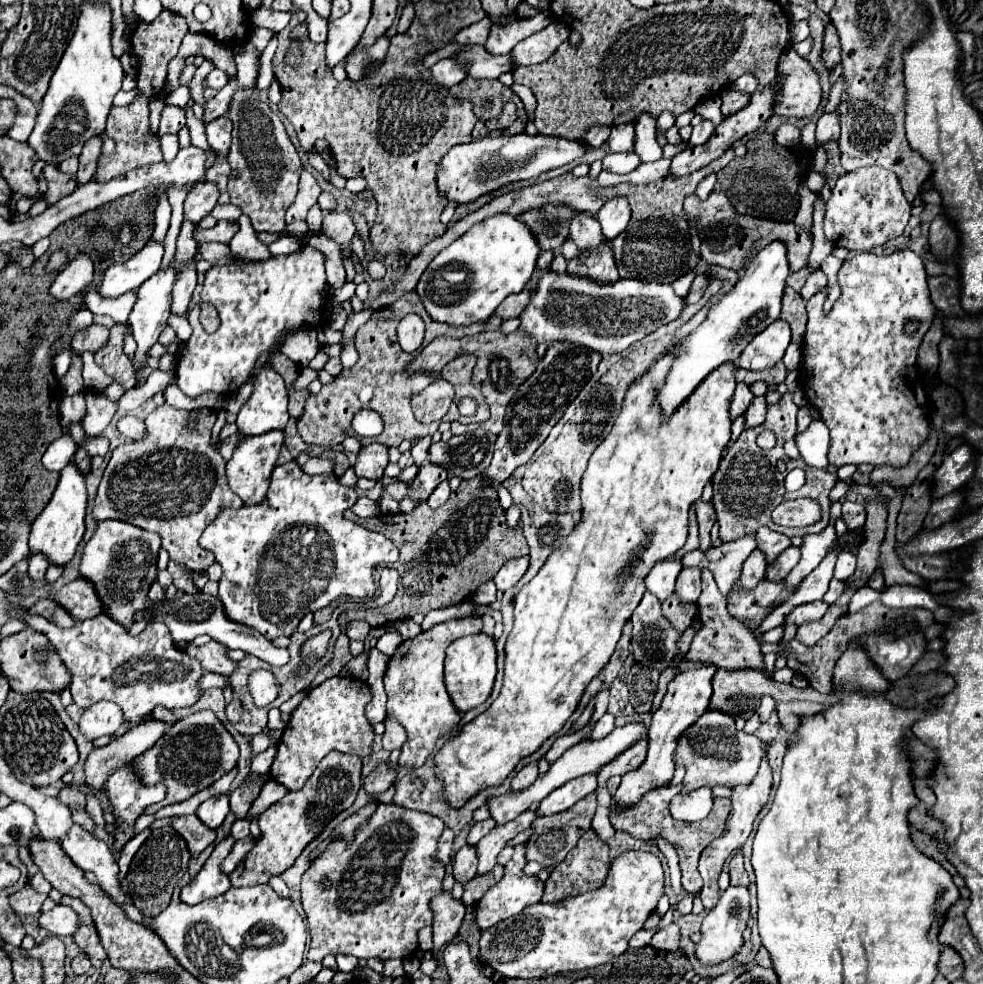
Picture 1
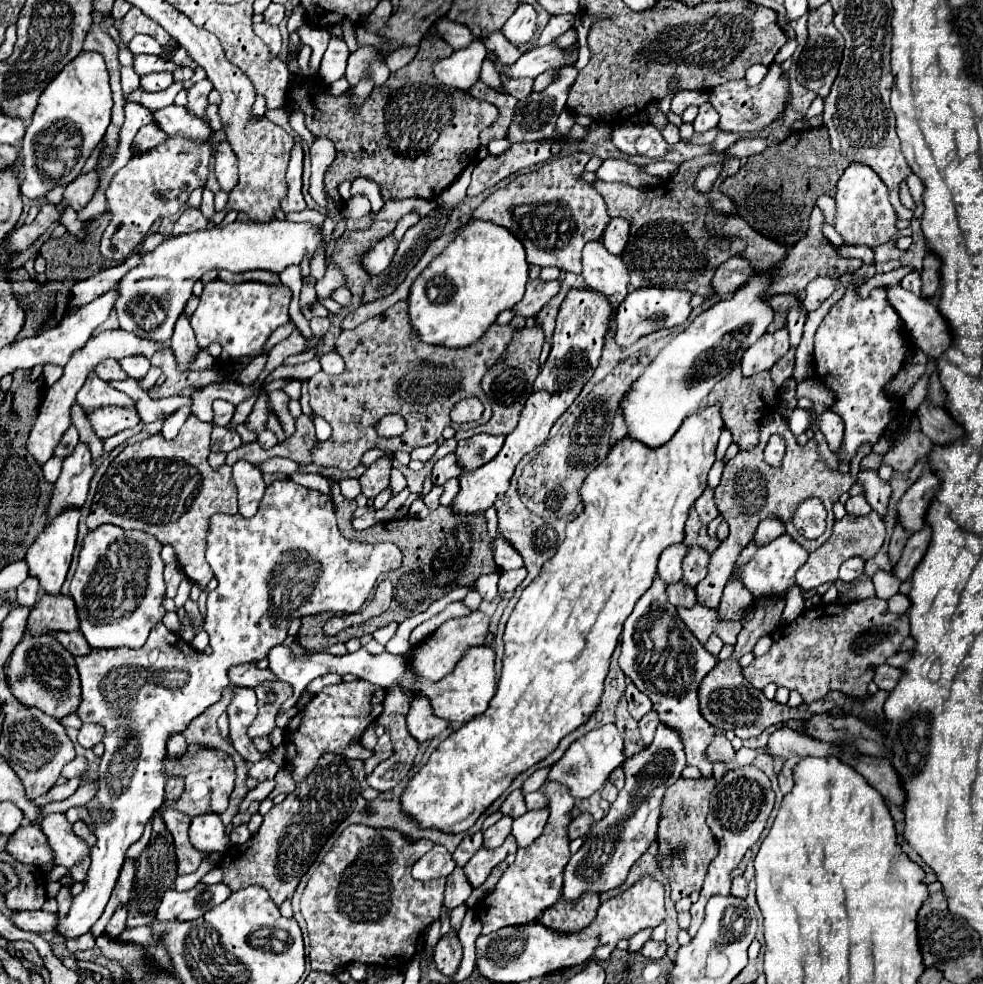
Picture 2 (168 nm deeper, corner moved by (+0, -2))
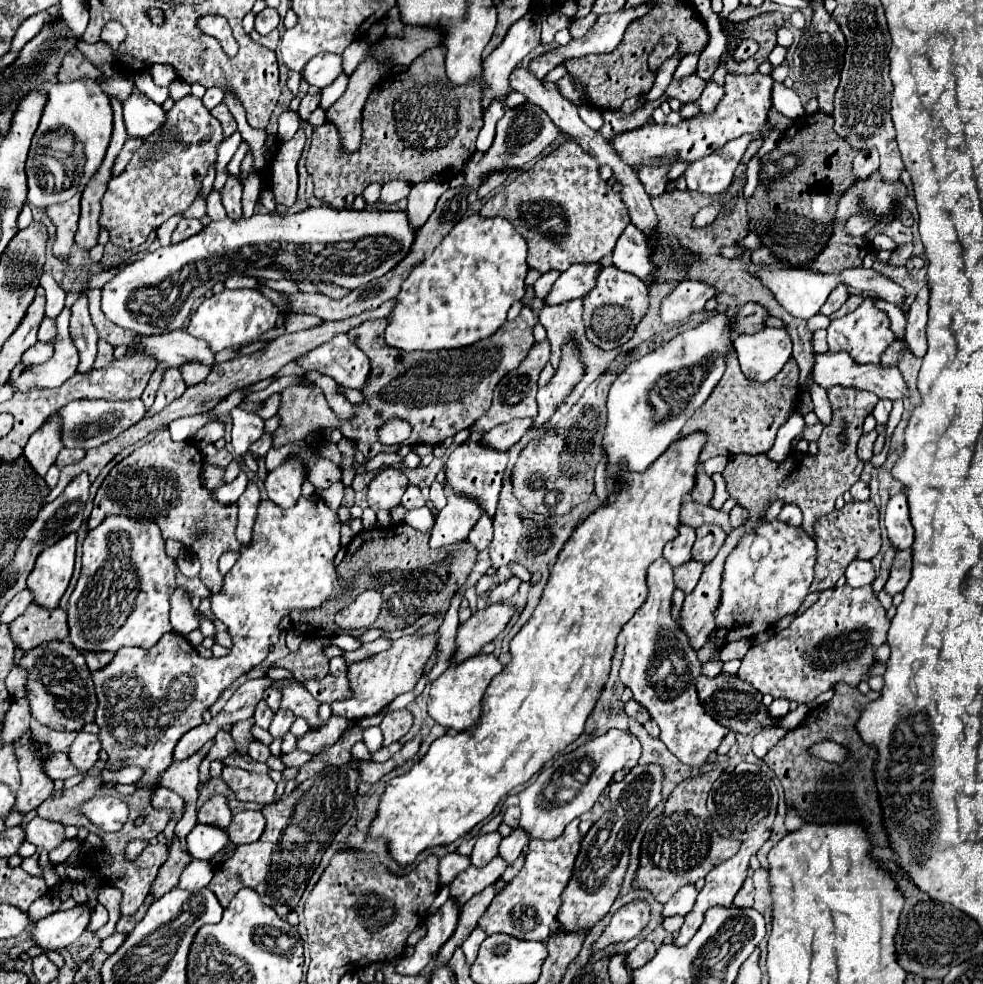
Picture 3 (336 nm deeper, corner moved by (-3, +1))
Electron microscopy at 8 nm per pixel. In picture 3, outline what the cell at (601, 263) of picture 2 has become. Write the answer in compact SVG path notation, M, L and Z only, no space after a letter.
M604 265L598 273L594 289L590 289L584 297L584 323L586 323L586 335L592 343L596 343L602 349L614 349L624 345L640 317L648 309L648 287L638 279L636 275L630 275L626 271L618 271L614 265Z

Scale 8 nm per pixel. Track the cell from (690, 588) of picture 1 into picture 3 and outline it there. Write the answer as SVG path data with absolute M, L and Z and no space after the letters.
M702 525L696 529L696 543L692 547L692 559L698 559L700 563L708 565L720 547L724 545L726 533L718 525Z

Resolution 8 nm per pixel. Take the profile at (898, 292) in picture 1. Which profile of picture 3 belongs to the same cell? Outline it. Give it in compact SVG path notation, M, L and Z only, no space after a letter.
M864 297L862 305L858 305L852 313L842 319L834 319L828 325L828 351L846 351L856 363L880 363L882 353L896 341L890 319L884 311L874 305L872 297Z

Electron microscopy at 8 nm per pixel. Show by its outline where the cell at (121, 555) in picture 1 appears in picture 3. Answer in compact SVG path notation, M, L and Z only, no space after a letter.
M110 515L96 529L90 529L84 539L82 573L68 601L70 641L76 649L118 651L124 645L152 647L158 639L172 631L170 627L170 597L176 591L176 561L164 551L164 539L156 523L140 523L126 515Z

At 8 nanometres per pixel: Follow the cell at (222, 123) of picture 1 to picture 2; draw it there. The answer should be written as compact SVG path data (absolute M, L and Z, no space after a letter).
M219 142L215 154L215 174L223 192L231 192L237 184L237 162L229 142Z

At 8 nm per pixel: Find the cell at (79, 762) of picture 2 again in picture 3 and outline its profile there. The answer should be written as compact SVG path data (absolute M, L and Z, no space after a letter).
M54 753L48 763L46 763L46 775L50 779L68 779L69 777L78 774L78 770L70 763L66 753Z

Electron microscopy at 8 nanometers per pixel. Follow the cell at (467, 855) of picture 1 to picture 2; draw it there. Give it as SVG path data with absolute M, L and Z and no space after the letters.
M455 868L453 874L447 878L443 906L447 908L447 912L451 912L453 908L465 904L465 900L469 898L469 894L471 894L471 888L467 886L467 878L463 878L463 870Z

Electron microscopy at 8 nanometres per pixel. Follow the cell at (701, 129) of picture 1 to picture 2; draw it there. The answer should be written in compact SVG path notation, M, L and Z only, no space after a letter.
M709 102L701 104L701 106L699 106L699 114L697 114L697 118L693 120L695 132L705 132L705 130L715 128L715 122L717 122L717 120L719 120L717 110L715 110Z

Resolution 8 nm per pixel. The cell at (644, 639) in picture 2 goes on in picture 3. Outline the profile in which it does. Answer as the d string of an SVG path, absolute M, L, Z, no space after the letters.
M656 559L648 567L648 599L646 603L634 613L634 617L622 627L622 635L626 637L626 651L620 667L620 681L632 689L634 699L642 703L652 719L660 727L660 739L666 743L666 747L682 761L682 763L708 763L710 753L714 753L724 739L724 735L730 731L716 723L700 705L698 693L696 693L696 679L702 675L702 663L690 647L688 635L682 631L682 625L672 617L672 593L674 593L674 581L672 581L672 567L664 559Z

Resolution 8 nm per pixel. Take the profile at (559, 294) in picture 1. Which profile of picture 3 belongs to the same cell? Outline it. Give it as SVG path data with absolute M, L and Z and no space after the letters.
M682 281L664 299L658 311L662 323L682 323L692 313L704 309L706 301L714 297L714 289L702 281Z

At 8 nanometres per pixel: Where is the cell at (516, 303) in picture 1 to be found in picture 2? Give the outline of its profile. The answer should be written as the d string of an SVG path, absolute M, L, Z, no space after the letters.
M539 278L537 280L529 280L527 290L525 290L525 296L513 308L515 314L517 316L523 316L523 318L535 316L553 296L559 294L561 282L563 282L563 278L553 280L553 282L543 282Z

